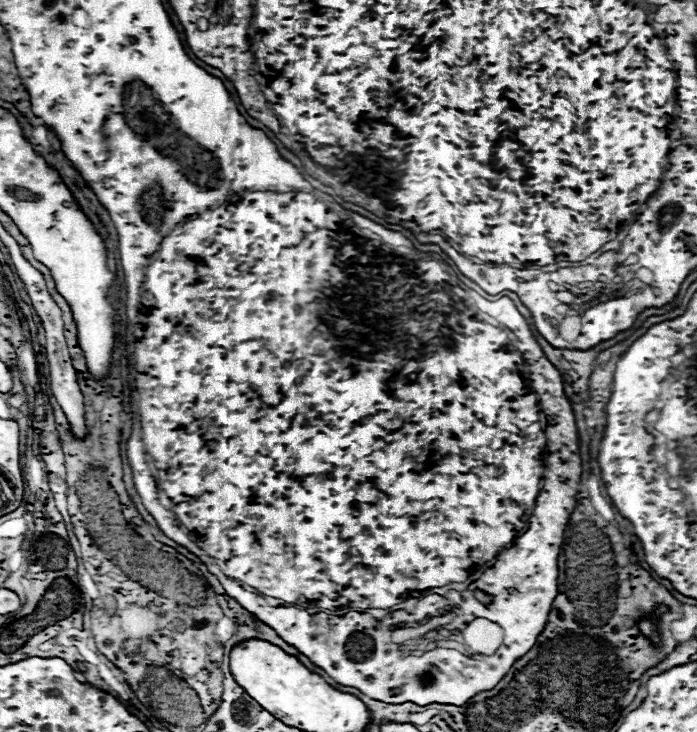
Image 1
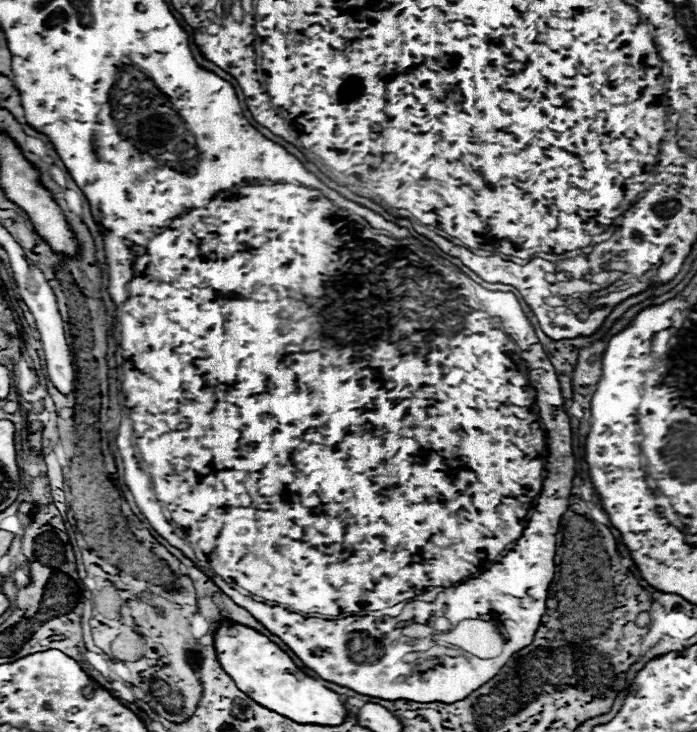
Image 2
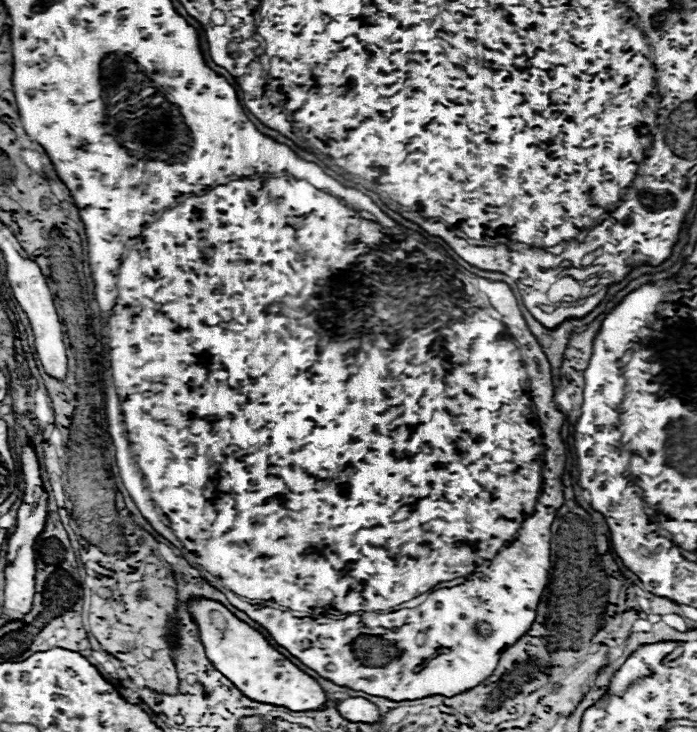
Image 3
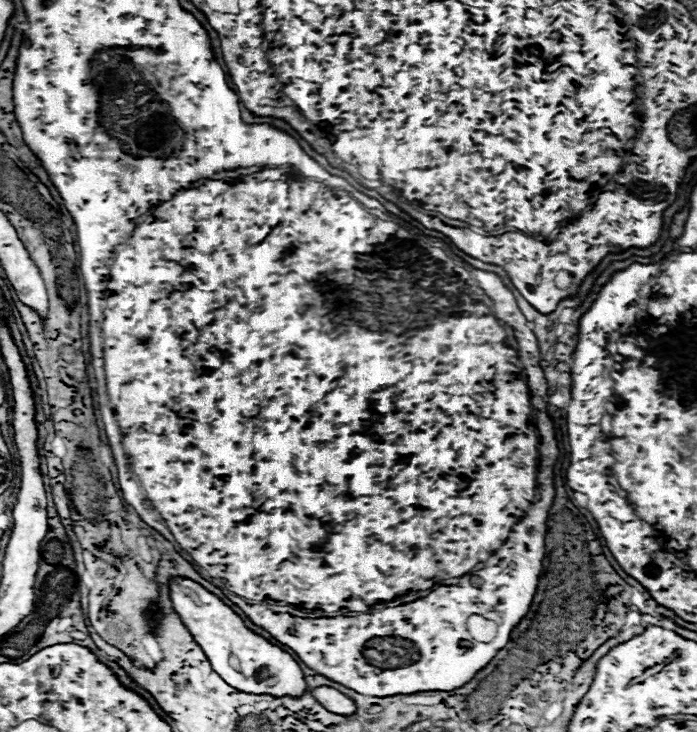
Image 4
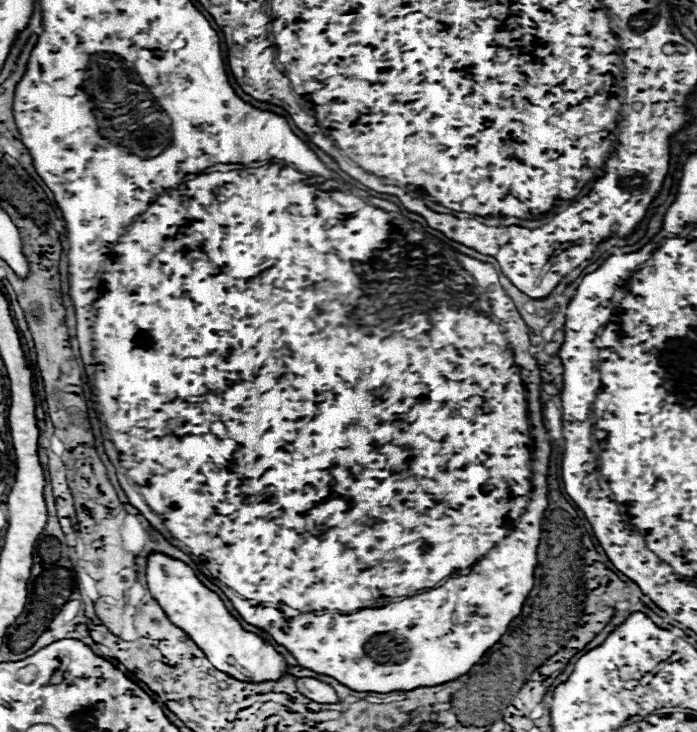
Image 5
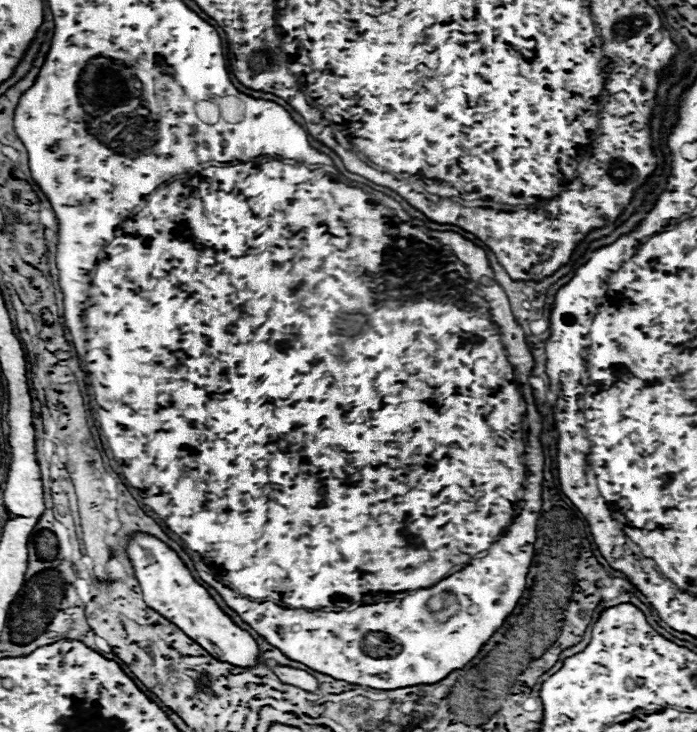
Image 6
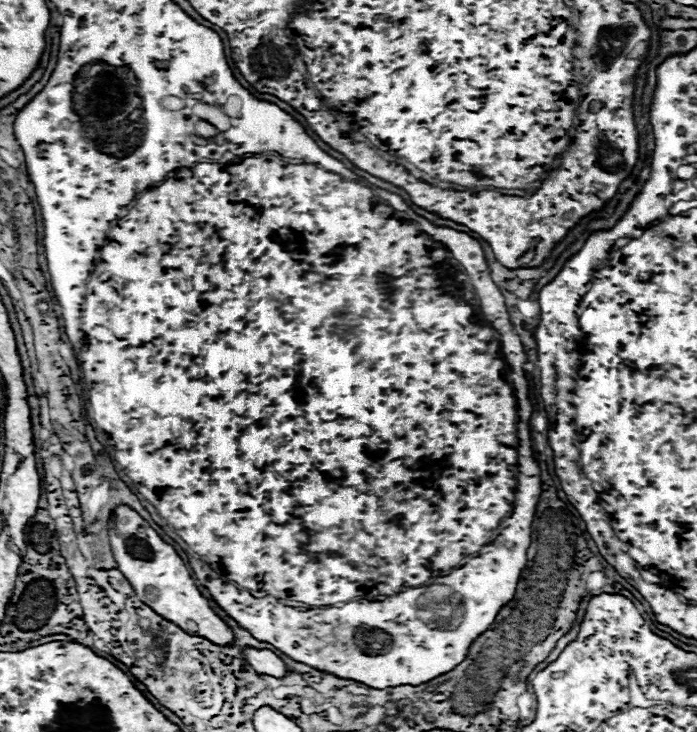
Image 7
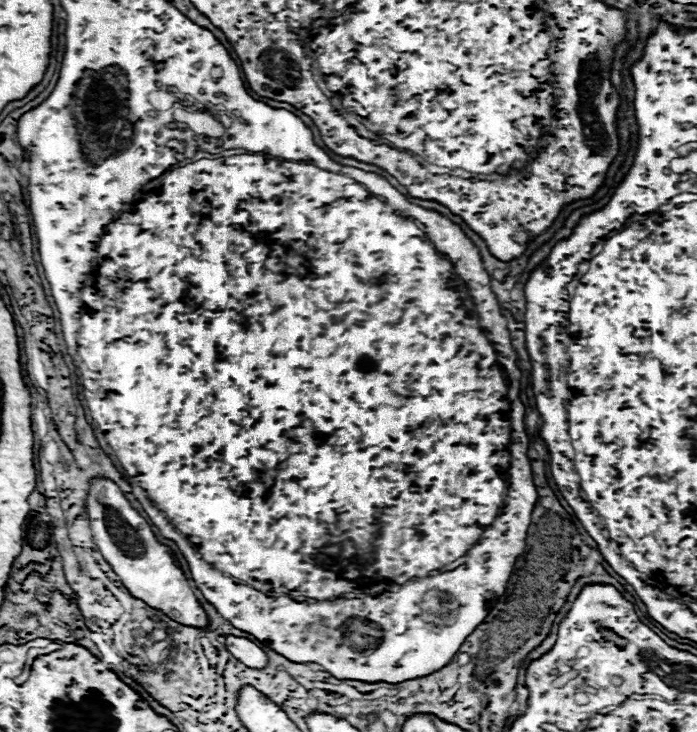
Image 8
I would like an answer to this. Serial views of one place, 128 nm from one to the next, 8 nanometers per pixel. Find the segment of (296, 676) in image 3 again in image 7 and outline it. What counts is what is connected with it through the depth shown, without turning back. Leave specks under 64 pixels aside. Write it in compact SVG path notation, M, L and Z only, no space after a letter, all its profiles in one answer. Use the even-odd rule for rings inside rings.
M128 506L114 508L114 516L110 522L110 546L120 572L132 584L138 598L146 606L150 606L156 614L174 622L184 632L192 636L202 636L216 646L234 644L234 632L226 626L226 622L210 608L208 600L200 594L192 574L188 572L186 564L182 562L174 546L164 542L156 534L156 530L152 530L150 524L142 520Z

